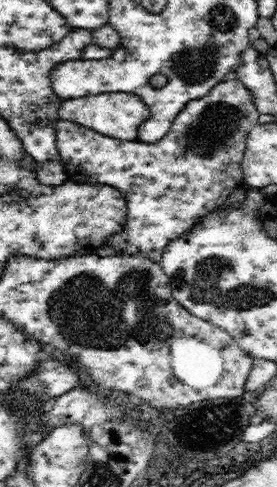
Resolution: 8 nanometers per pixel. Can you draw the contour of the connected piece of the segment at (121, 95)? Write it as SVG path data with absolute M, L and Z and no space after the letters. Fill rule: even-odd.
M104 92L102 94L63 100L58 108L60 119L70 120L94 129L104 136L114 137L118 140L137 140L138 127L148 118L149 108L136 94L128 92Z

